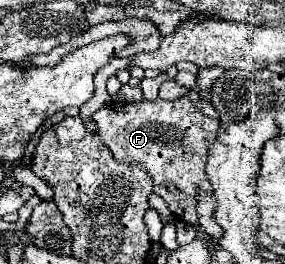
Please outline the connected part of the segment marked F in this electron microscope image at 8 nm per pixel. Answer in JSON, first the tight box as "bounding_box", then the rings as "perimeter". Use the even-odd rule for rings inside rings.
{"bounding_box":[93,97,219,225],"perimeter":[[[187,97],[165,101],[139,101],[139,103],[109,103],[93,113],[93,121],[99,125],[99,137],[103,145],[111,149],[119,163],[137,163],[147,169],[153,179],[153,193],[163,197],[171,213],[191,225],[197,225],[199,217],[195,213],[197,193],[211,191],[207,181],[207,153],[217,141],[219,119],[203,115],[193,101]],[[159,125],[159,127],[157,127]],[[181,159],[181,161],[169,161]],[[165,183],[173,183],[179,193],[171,193]]]}

